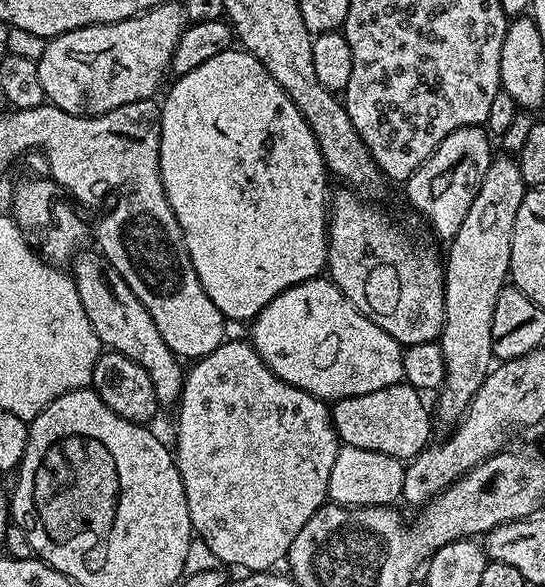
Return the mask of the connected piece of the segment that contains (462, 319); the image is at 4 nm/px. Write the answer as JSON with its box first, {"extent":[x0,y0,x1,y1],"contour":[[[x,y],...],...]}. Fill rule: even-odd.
{"extent":[435,152,527,424],"contour":[[[501,152],[490,161],[487,172],[483,176],[483,184],[479,184],[479,192],[475,200],[471,200],[471,209],[459,226],[459,232],[448,243],[449,259],[444,259],[445,272],[445,327],[441,329],[439,345],[445,361],[445,384],[441,387],[437,398],[435,418],[439,423],[456,424],[469,411],[475,392],[483,384],[483,380],[494,365],[493,341],[491,340],[491,316],[495,316],[495,300],[499,300],[499,292],[510,281],[509,265],[511,264],[511,236],[515,228],[515,216],[519,216],[519,204],[523,204],[523,196],[527,187],[523,180],[523,172],[519,172],[516,157]]]}

